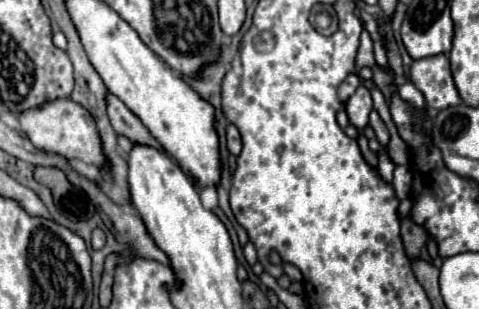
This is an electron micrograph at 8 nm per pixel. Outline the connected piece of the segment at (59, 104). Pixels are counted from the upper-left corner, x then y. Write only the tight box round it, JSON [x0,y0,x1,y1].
[17,99,105,169]

